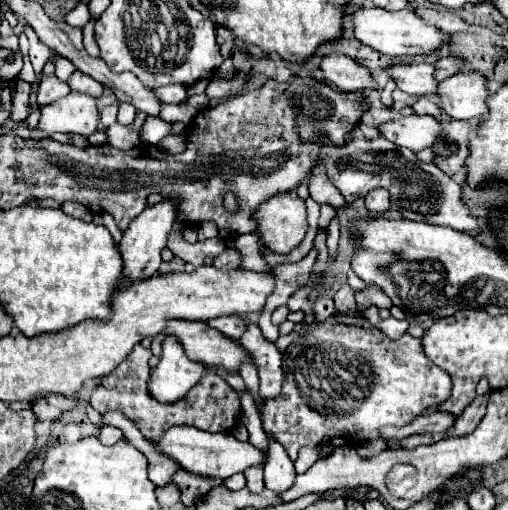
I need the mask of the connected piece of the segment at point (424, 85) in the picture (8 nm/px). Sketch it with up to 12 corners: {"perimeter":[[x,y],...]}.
{"perimeter":[[395,63],[385,73],[397,89],[435,95],[433,65]]}

